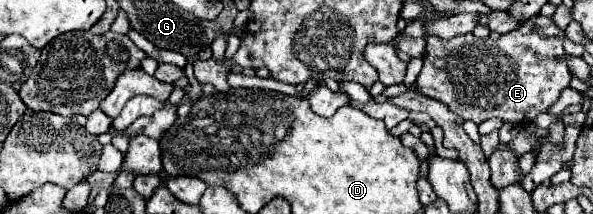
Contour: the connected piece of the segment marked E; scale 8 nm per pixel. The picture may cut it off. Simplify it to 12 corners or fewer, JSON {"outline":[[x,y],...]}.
{"outline":[[565,31],[427,37],[419,93],[531,123],[569,85]]}

